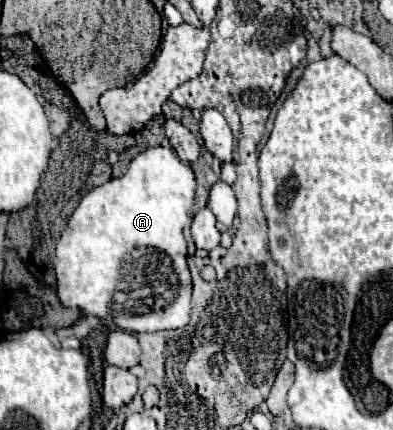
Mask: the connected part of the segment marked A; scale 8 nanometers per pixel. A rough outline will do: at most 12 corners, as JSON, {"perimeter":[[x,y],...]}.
{"perimeter":[[168,147],[86,193],[62,305],[130,333],[188,323],[196,175]]}

